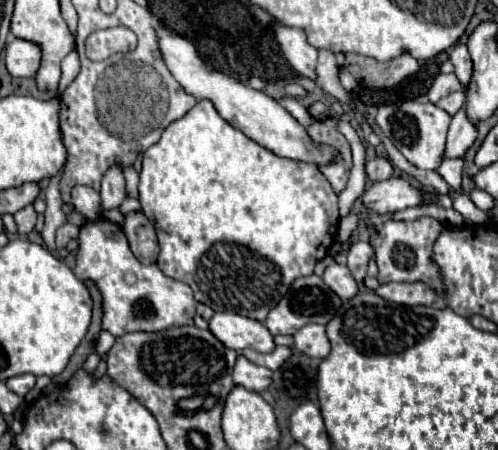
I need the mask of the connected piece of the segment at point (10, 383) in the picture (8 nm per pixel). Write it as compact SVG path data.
M17 375L7 379L7 389L17 393L19 397L25 397L35 387L35 375Z

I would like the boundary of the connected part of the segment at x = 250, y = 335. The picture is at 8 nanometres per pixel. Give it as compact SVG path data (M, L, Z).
M215 313L209 329L223 345L235 351L251 347L259 353L271 353L275 349L273 335L263 323L237 313Z

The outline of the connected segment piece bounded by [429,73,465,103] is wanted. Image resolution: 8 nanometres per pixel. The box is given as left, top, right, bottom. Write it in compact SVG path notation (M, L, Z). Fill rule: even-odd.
M449 73L449 75L437 75L437 79L433 81L431 89L429 89L429 101L431 103L437 103L441 97L453 93L453 91L463 91L465 87L459 83L459 79L455 77L455 73Z

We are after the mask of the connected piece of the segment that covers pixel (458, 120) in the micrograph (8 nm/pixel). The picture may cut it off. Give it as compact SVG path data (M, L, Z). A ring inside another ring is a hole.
M461 107L449 127L447 157L463 157L465 151L475 143L475 139L477 139L477 125L471 123L471 119L465 113L465 107Z

